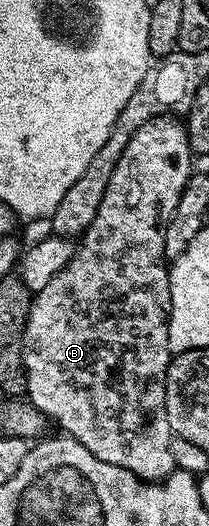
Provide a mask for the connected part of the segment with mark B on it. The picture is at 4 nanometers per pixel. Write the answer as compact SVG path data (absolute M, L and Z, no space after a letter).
M161 114L148 119L129 139L110 183L99 203L98 214L79 238L79 245L74 249L73 258L53 279L49 280L42 291L33 294L33 303L29 315L25 317L25 371L27 372L27 401L45 414L46 419L58 422L64 433L74 438L79 444L89 447L91 456L107 460L127 472L131 472L143 482L161 482L169 477L175 469L175 456L171 456L171 440L175 437L169 426L165 411L165 381L171 351L169 348L169 266L164 254L164 238L167 236L168 222L179 205L184 186L191 175L189 168L191 151L189 137L185 131L184 121L180 117Z

